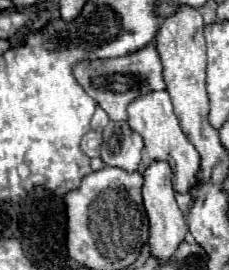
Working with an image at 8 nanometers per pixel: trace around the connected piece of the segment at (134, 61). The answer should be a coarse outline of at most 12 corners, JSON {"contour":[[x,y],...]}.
{"contour":[[154,44],[74,74],[110,120],[140,96],[164,90]]}

